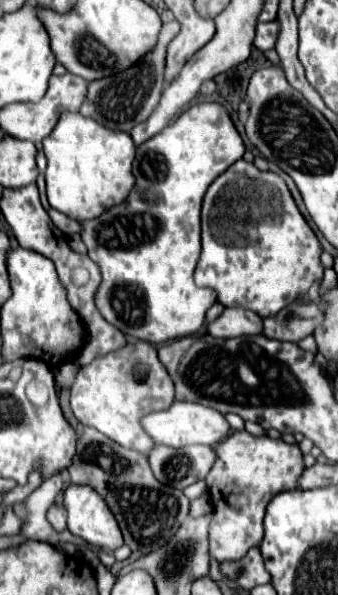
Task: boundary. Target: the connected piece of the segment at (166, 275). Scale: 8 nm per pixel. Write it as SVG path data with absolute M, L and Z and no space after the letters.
M215 102L193 104L165 130L137 148L133 160L135 186L129 196L93 220L79 220L81 240L89 250L89 258L101 270L95 306L117 330L151 344L163 344L173 338L189 336L203 326L205 312L215 302L215 292L211 288L199 288L193 282L193 270L201 252L201 200L209 184L241 158L243 152L243 140L223 106Z

